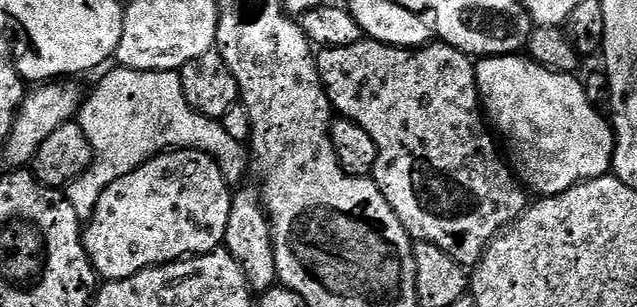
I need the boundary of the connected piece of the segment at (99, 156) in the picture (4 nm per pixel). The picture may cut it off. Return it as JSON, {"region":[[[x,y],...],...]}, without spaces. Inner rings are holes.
{"region":[[[112,68],[112,72],[102,73],[99,85],[92,90],[91,96],[89,92],[77,113],[77,122],[81,130],[85,130],[95,155],[86,172],[65,189],[69,206],[77,210],[80,221],[91,219],[101,194],[105,194],[105,186],[113,186],[117,178],[125,178],[125,174],[137,170],[146,160],[168,150],[191,148],[204,152],[217,162],[228,187],[237,188],[244,183],[243,178],[250,171],[246,145],[230,137],[222,121],[209,119],[185,102],[185,90],[181,90],[178,72]]]}

